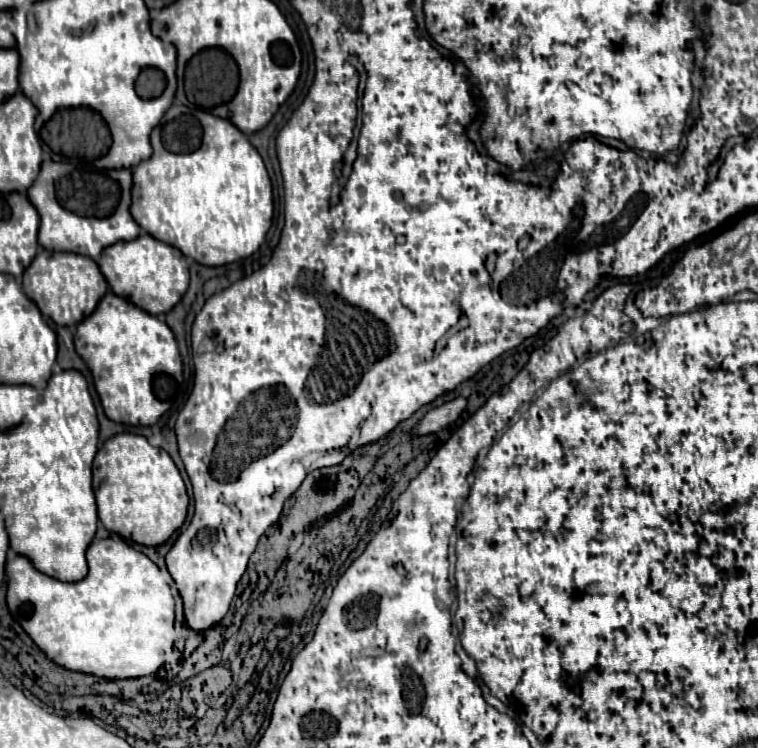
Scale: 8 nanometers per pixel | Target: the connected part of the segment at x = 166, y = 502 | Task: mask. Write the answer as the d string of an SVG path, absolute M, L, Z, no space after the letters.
M119 433L103 443L93 461L93 491L97 499L99 519L105 525L105 529L141 545L165 543L183 525L187 517L189 497L179 469L175 467L167 451L163 451L161 447L153 447L143 435Z

